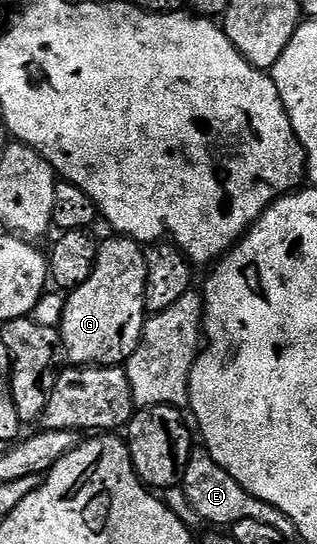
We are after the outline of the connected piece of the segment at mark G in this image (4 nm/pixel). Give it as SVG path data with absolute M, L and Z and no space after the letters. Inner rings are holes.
M111 235L111 238L100 244L97 263L93 267L93 275L81 283L81 287L70 290L66 294L67 306L63 312L63 322L59 324L59 334L63 337L63 352L66 360L75 367L98 367L100 365L122 366L137 351L139 340L143 334L143 322L147 320L147 304L145 303L144 246L131 237Z

